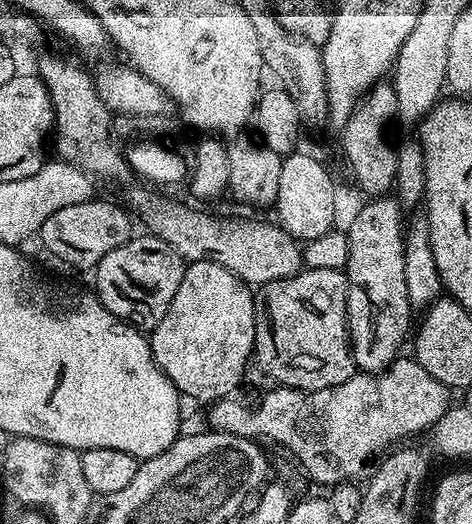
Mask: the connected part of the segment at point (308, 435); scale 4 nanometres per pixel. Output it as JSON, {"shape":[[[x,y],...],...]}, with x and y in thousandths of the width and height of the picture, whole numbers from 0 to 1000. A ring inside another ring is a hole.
{"shape":[[[879,681],[856,683],[837,685],[816,708],[748,712],[733,727],[725,727],[725,735],[680,746],[627,746],[619,739],[585,735],[578,737],[578,746],[564,748],[544,765],[542,777],[534,769],[515,769],[508,758],[462,761],[439,779],[439,813],[451,823],[477,823],[504,834],[557,842],[561,847],[587,845],[589,851],[604,853],[636,882],[638,895],[665,920],[689,922],[689,931],[701,933],[716,922],[761,916],[761,906],[769,908],[782,897],[790,878],[811,870],[833,849],[862,840],[856,838],[862,830],[881,830],[898,821],[905,824],[922,815],[924,805],[951,781],[953,742],[936,735],[936,727],[919,727],[919,719],[911,719],[911,712],[894,704]]]}

